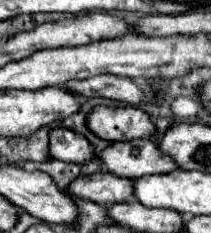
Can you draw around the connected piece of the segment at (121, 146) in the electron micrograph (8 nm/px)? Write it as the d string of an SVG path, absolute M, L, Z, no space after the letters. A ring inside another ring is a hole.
M148 138L112 142L100 152L100 162L102 170L130 180L176 170L174 160L170 160L170 156L164 156Z

